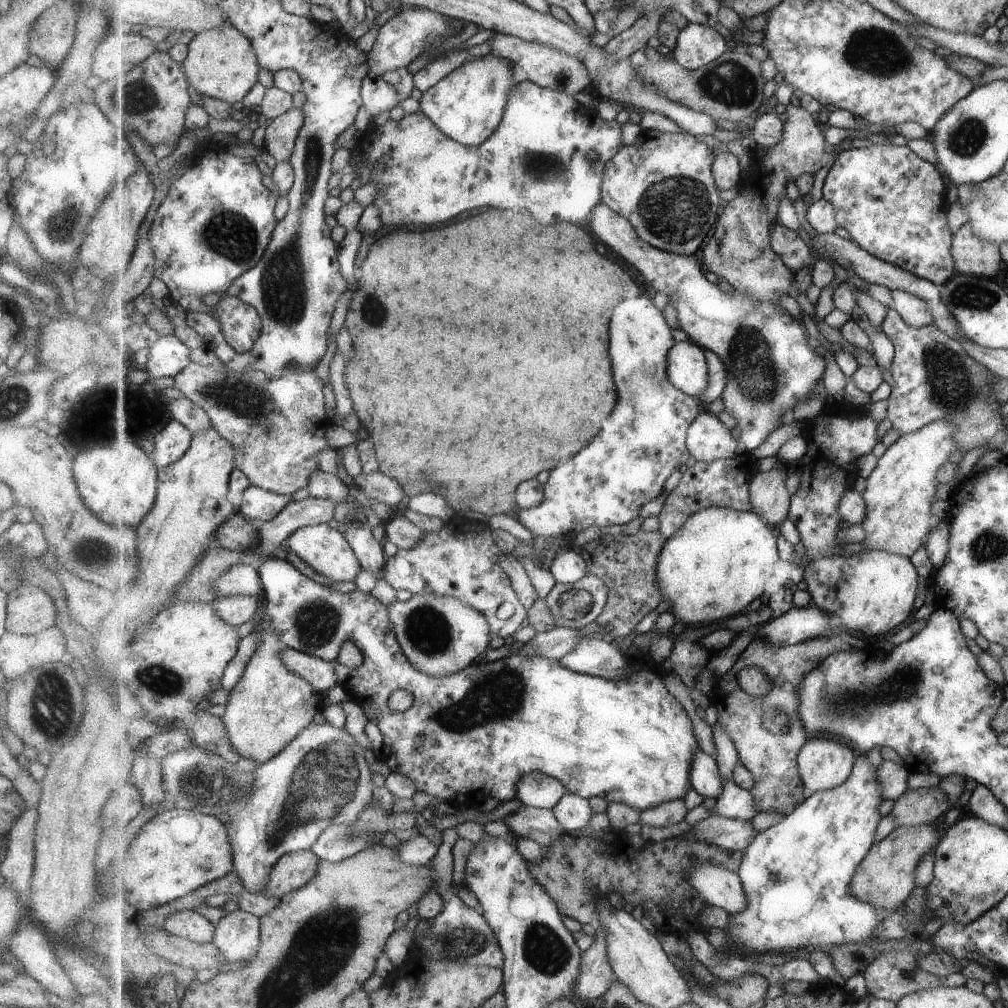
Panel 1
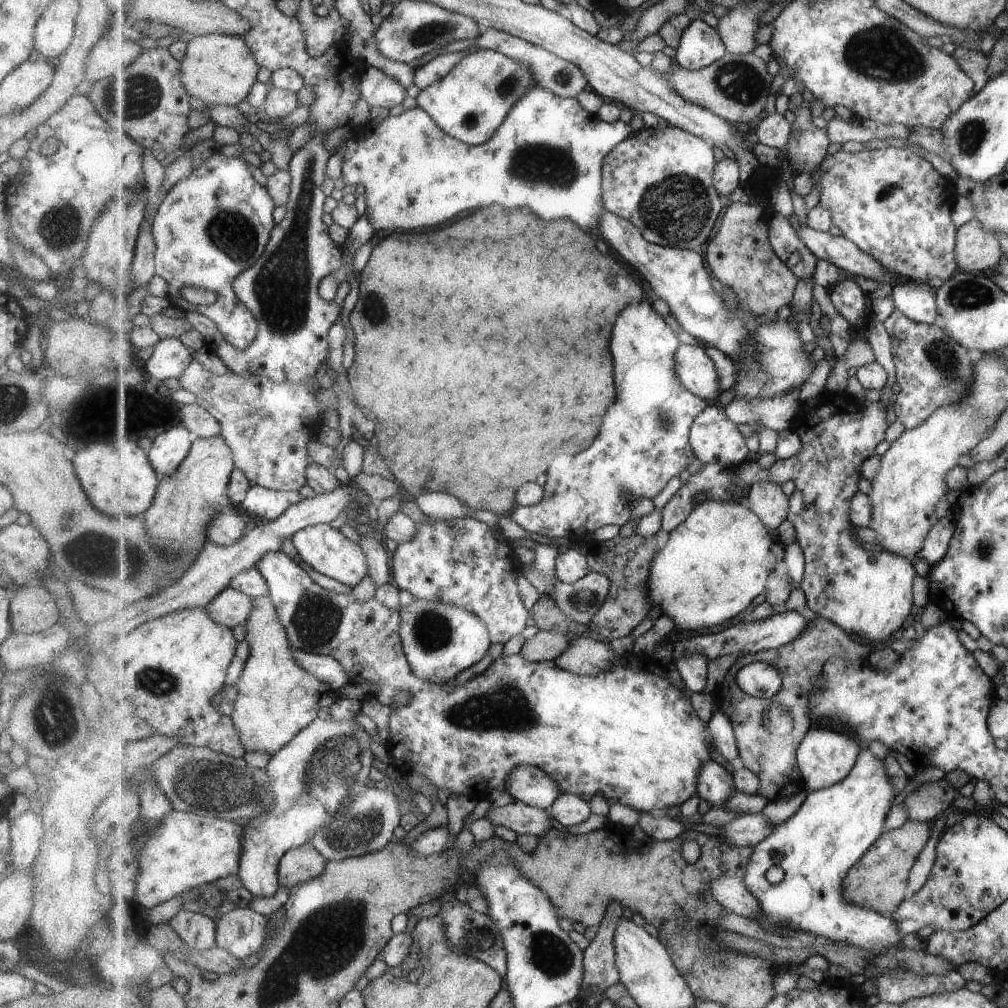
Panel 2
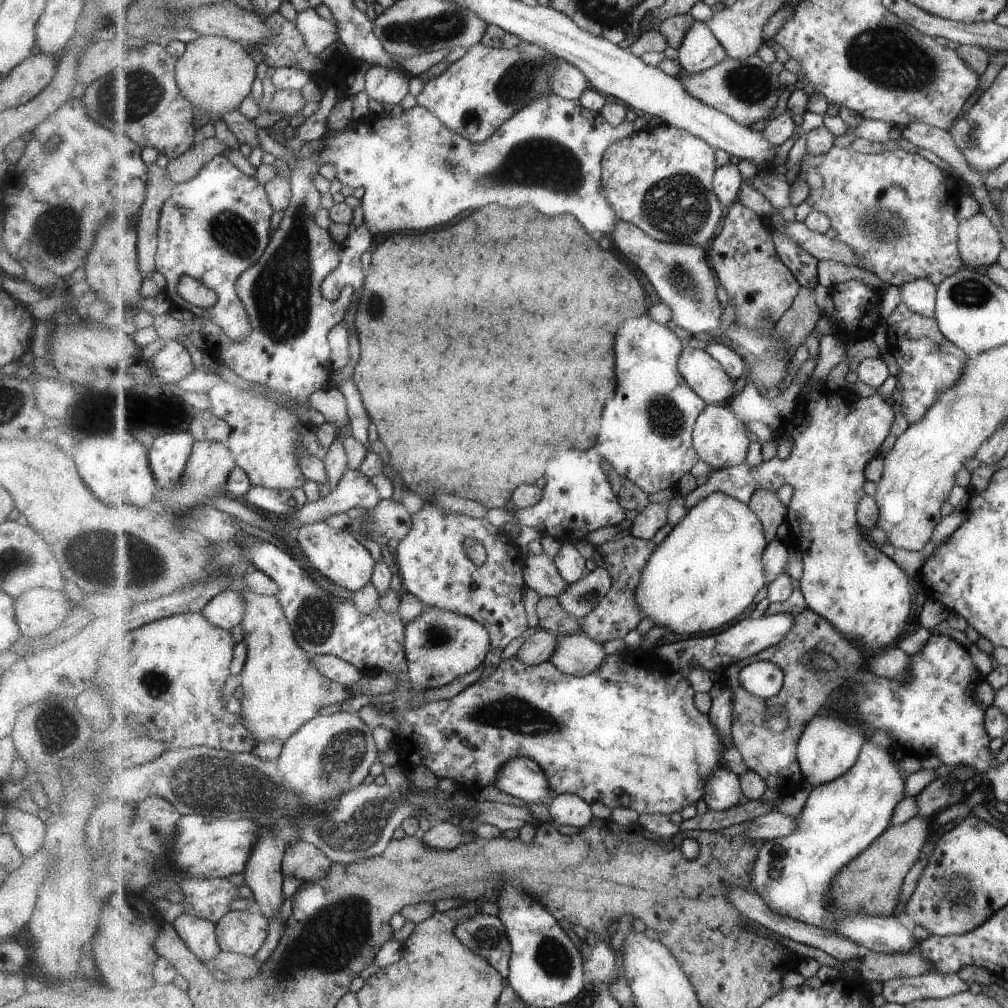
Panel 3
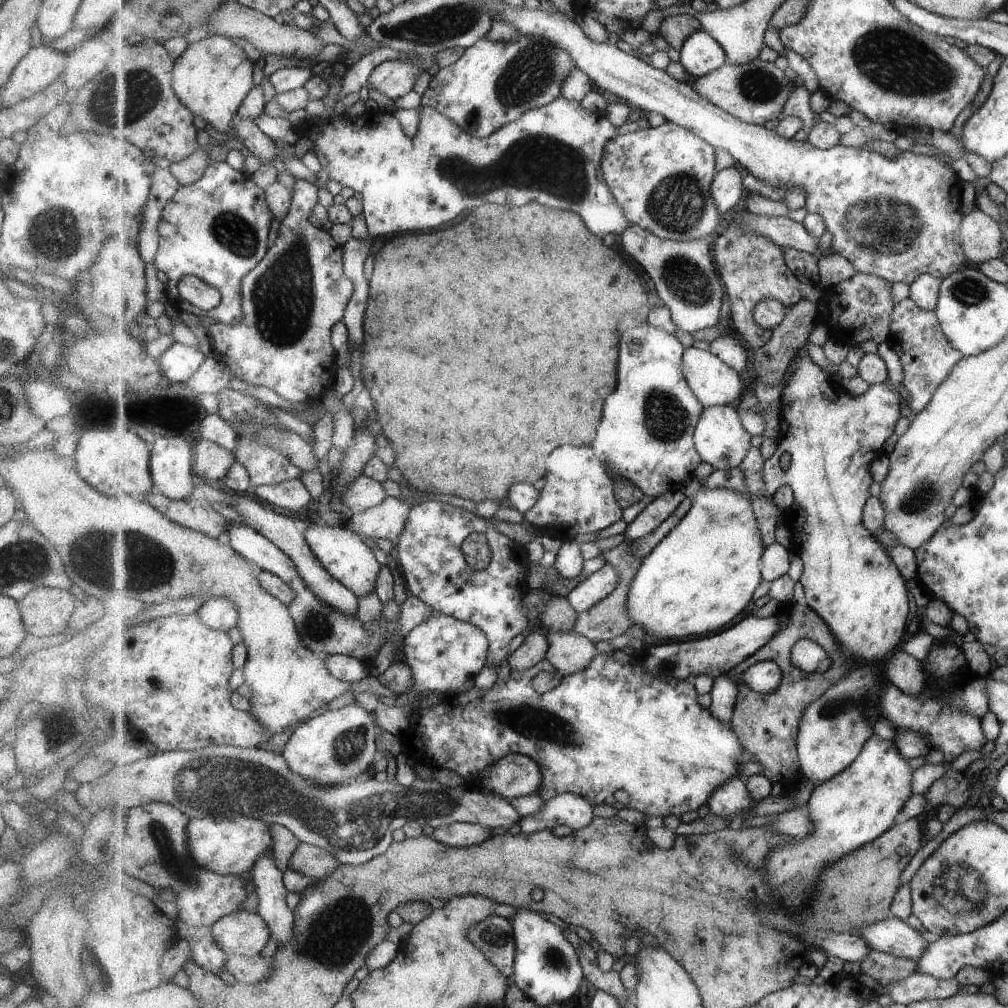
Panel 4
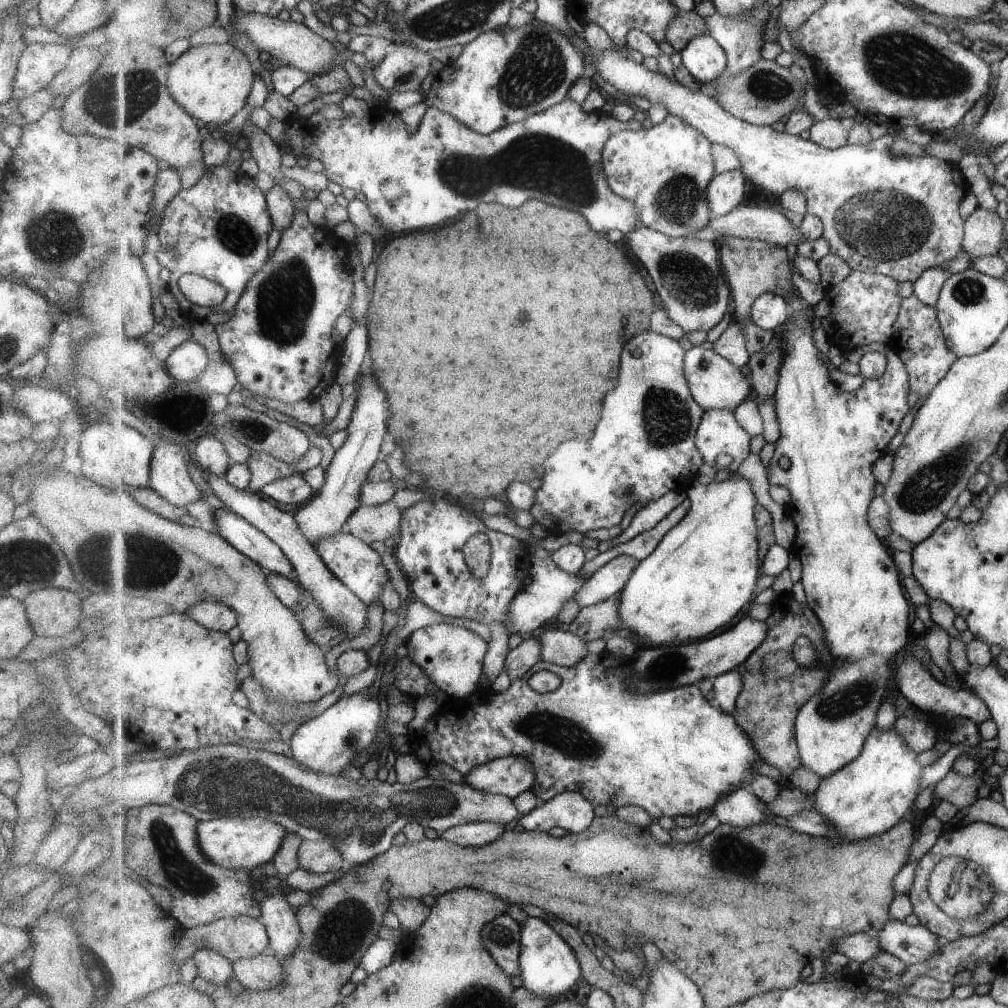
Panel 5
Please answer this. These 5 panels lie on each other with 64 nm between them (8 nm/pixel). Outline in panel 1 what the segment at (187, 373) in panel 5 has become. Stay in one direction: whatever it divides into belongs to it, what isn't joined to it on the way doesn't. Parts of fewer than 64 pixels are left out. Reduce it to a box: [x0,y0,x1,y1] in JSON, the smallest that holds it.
[145,335,192,379]

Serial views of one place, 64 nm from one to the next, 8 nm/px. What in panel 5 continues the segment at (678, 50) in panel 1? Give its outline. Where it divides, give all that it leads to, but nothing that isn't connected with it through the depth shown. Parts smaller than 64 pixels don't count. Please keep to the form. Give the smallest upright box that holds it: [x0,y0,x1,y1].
[680,35,727,86]

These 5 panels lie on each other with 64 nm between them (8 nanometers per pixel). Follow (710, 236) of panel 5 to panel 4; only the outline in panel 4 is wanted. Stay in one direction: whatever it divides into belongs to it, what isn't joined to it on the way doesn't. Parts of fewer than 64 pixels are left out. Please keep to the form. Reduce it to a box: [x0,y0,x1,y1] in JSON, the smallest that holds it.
[741,208,822,257]

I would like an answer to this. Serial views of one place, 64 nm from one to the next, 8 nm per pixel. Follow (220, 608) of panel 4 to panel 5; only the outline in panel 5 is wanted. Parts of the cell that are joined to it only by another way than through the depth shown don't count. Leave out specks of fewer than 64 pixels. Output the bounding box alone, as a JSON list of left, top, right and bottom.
[187,601,239,633]

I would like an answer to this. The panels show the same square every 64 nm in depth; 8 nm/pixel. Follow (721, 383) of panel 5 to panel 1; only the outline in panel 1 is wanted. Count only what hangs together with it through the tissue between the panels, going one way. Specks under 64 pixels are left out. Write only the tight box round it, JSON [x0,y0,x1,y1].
[668,340,709,398]

